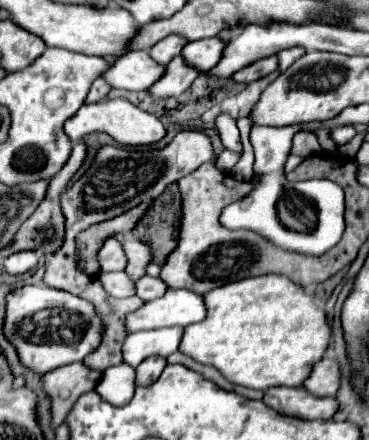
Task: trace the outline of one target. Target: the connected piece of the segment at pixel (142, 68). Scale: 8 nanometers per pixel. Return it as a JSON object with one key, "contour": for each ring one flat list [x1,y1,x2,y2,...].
{"contour":[[133,50,121,58,103,74,113,88,125,90,149,90,163,78,165,66,155,62,147,50]]}

